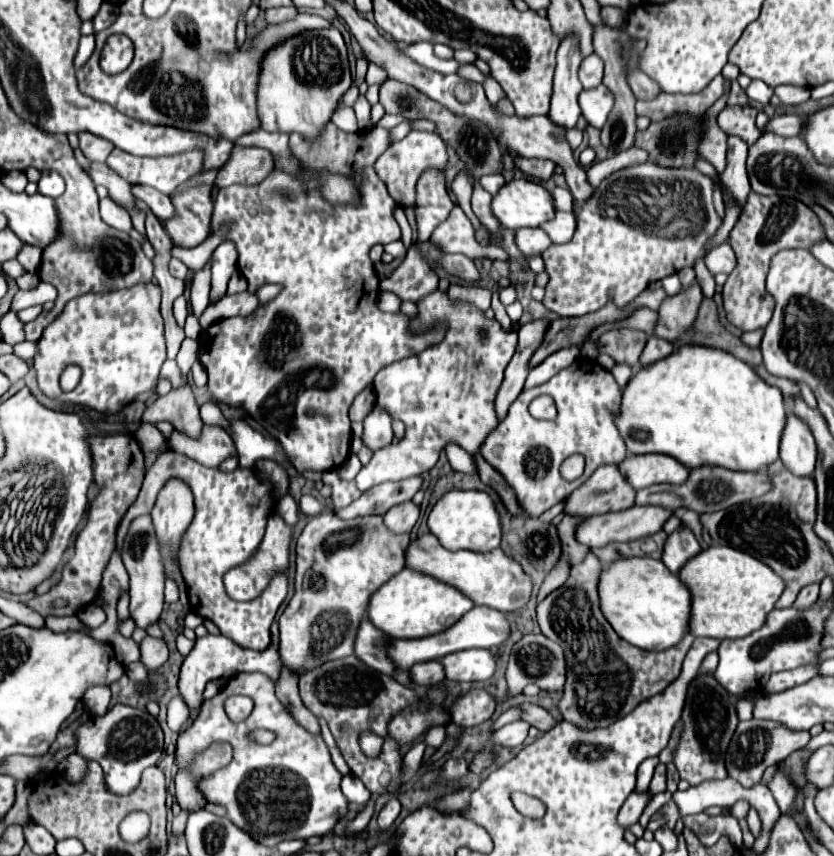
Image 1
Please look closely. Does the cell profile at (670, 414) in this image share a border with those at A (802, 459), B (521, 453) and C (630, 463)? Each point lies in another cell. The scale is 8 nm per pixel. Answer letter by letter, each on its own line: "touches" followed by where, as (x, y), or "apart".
A: touches (782, 430)
B: touches (616, 426)
C: touches (663, 454)

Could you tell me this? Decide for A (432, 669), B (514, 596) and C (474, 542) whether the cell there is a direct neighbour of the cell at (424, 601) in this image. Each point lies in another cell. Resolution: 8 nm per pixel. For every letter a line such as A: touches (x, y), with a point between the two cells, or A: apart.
A: apart
B: touches (442, 582)
C: apart

